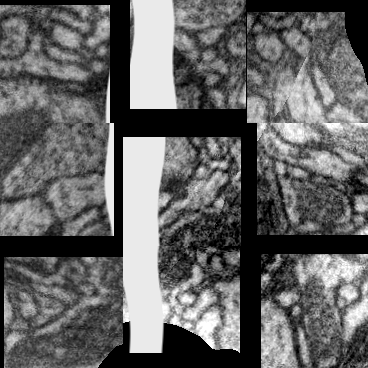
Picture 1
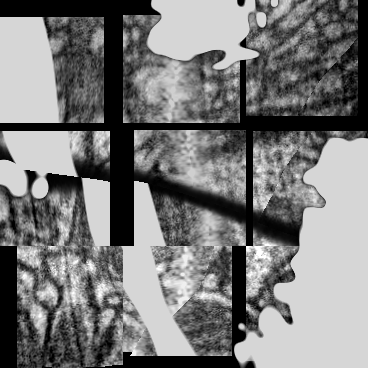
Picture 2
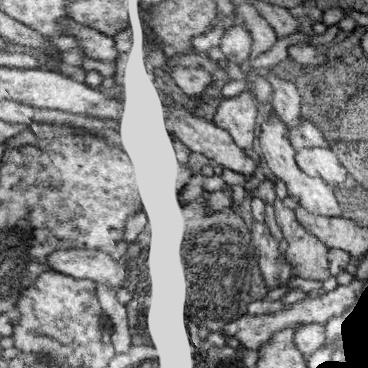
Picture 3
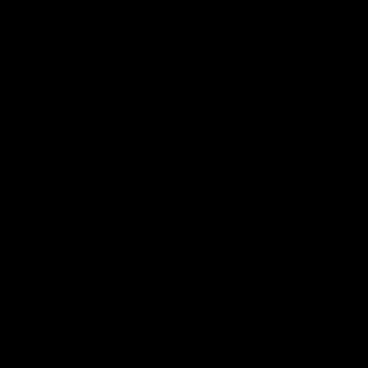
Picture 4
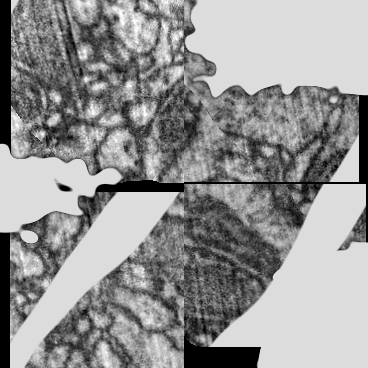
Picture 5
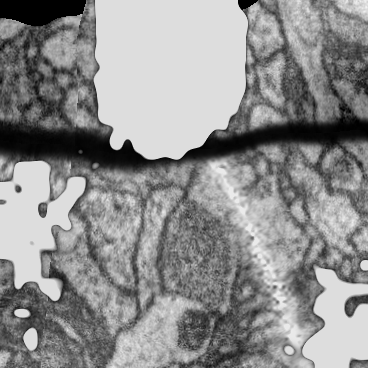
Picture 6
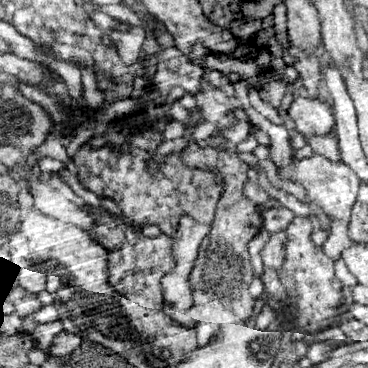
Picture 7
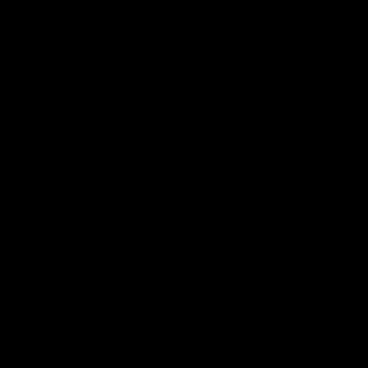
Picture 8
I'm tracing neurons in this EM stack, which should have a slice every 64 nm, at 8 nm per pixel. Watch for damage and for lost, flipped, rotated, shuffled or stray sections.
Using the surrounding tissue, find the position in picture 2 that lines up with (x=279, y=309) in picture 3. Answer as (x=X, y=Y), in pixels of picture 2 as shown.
(x=75, y=264)

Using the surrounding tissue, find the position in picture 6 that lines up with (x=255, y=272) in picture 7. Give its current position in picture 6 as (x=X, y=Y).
(x=233, y=245)

